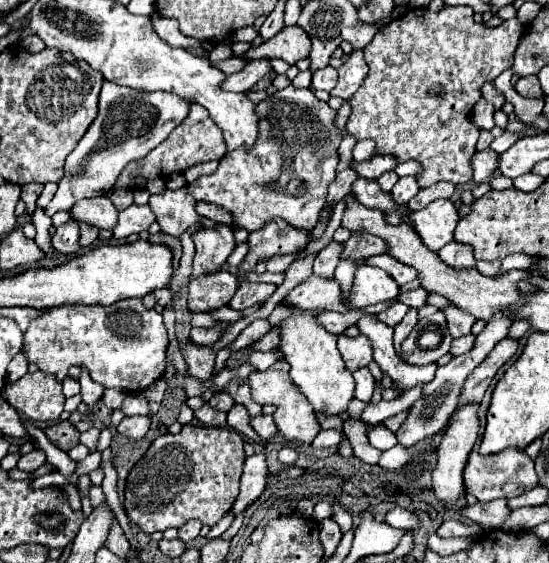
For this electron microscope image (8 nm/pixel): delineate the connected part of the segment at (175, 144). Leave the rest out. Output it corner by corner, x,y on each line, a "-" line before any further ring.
193,103
189,109
189,115
183,119
183,123
177,129
173,129
173,133
161,145
157,145
149,155
145,155
145,159
133,161
133,163
129,163
129,167
125,167
125,171
121,171
115,187
131,189
137,177
141,177
145,181
167,179
171,173
185,173
189,167
193,167
197,163
221,159
223,155
225,155
225,141
223,141
221,129
211,121
205,107

